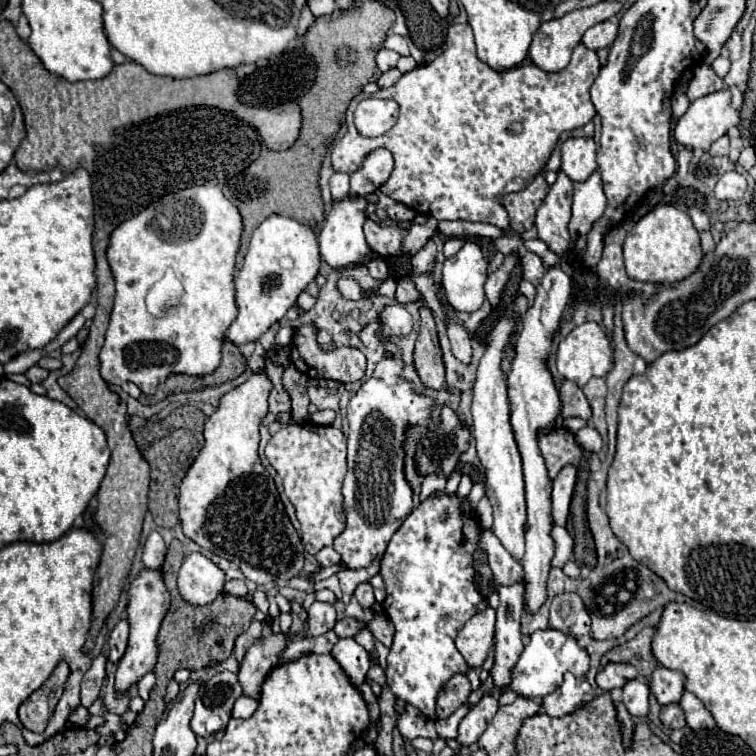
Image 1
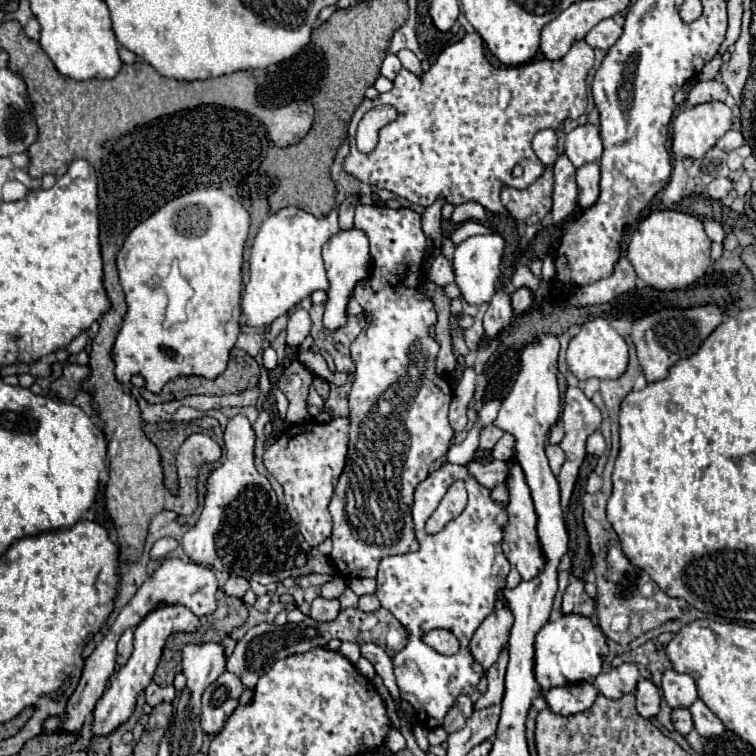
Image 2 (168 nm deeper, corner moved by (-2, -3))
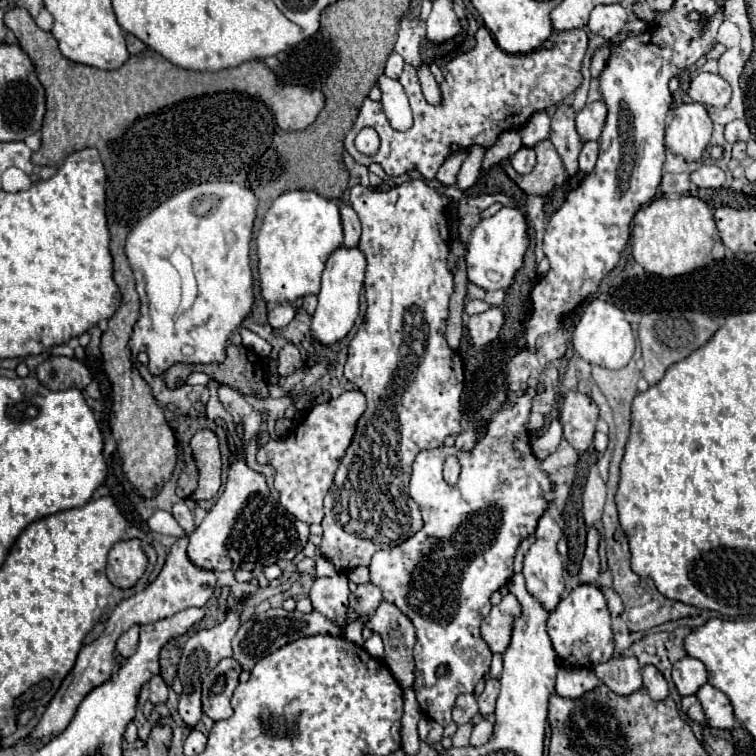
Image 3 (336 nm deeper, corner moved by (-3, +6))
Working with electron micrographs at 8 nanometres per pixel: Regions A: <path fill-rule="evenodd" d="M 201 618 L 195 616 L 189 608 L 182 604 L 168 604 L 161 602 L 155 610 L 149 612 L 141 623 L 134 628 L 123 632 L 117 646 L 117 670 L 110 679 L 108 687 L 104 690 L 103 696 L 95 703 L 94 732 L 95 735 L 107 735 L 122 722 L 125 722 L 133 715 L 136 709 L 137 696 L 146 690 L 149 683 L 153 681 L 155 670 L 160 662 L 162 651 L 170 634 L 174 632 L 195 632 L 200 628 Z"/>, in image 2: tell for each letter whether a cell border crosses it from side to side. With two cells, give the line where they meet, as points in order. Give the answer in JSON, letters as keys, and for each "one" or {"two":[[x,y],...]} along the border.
{"A":{"two":[[134,629],[132,651],[126,662],[117,668]]}}

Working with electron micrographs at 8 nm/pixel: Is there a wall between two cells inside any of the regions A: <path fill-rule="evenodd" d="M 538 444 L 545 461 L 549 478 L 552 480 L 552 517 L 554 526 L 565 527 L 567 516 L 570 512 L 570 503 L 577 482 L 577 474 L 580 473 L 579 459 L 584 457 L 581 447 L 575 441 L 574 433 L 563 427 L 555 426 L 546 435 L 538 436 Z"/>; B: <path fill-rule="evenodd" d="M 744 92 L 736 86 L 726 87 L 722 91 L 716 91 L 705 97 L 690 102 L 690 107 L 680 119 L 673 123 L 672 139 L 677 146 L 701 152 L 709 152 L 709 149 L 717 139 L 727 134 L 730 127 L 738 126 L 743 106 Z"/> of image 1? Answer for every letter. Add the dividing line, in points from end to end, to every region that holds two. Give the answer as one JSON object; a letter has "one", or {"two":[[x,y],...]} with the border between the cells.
{"A":{"two":[[578,467],[568,463],[551,479]]},"B":"one"}

